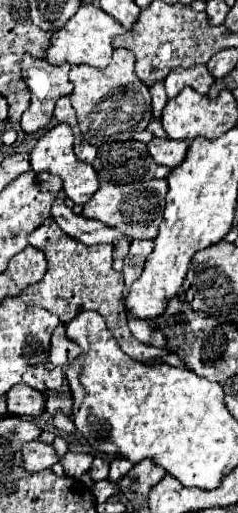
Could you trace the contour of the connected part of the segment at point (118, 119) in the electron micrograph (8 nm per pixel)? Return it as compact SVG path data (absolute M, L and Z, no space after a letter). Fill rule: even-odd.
M116 49L112 63L106 69L94 69L88 65L70 69L70 81L74 85L70 103L78 115L80 131L90 145L100 147L112 141L128 141L134 133L148 127L152 119L150 91L134 75L134 55L128 49Z

